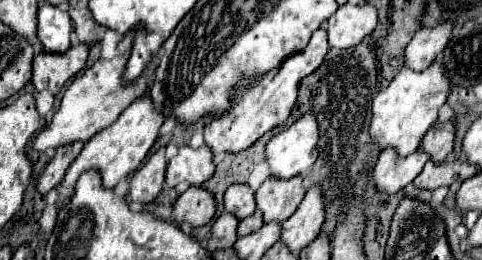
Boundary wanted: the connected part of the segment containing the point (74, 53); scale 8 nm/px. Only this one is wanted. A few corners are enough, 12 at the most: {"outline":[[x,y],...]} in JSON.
{"outline":[[88,45],[38,53],[32,83],[58,93],[86,65]]}

